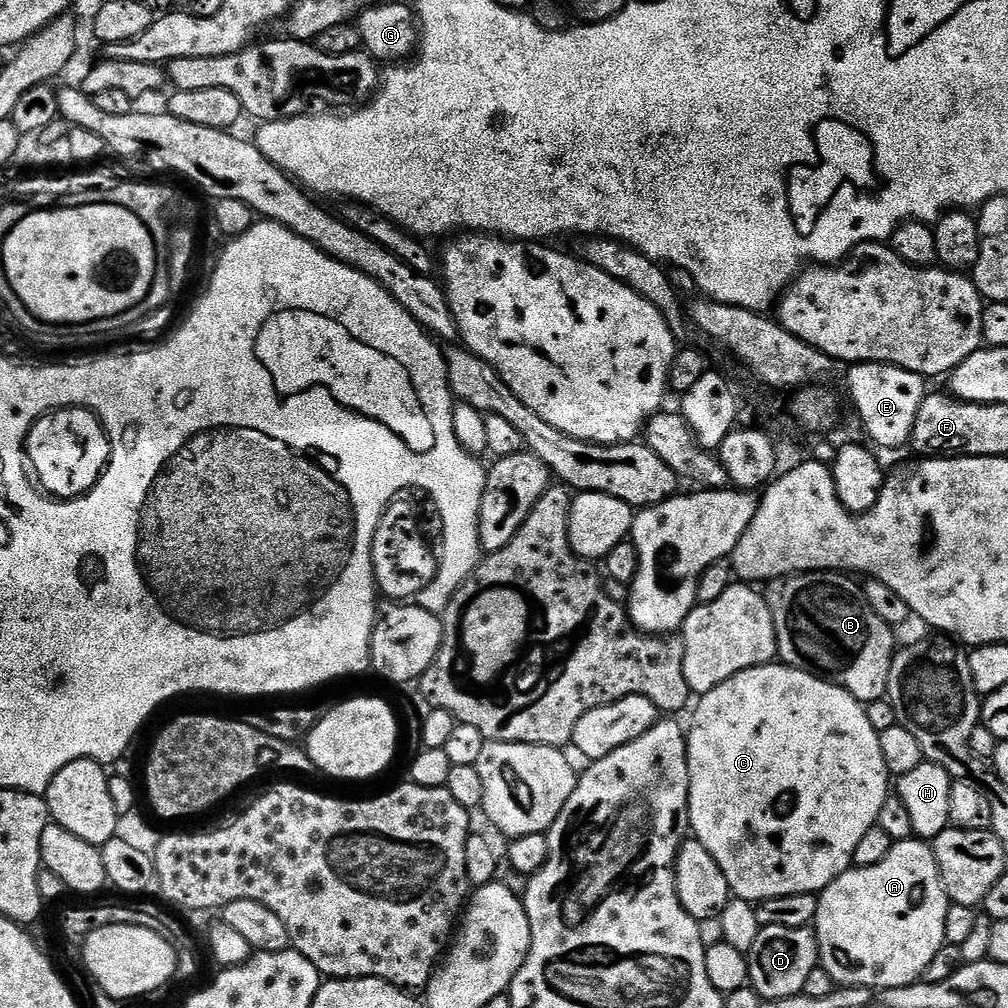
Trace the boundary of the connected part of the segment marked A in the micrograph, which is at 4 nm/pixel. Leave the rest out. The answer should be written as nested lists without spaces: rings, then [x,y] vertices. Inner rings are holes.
[[[919,838],[895,841],[890,854],[886,854],[886,858],[882,858],[882,862],[878,862],[878,866],[866,866],[865,868],[853,866],[848,871],[843,872],[837,880],[830,882],[830,886],[826,886],[823,892],[819,893],[818,910],[814,921],[814,931],[818,942],[818,950],[820,951],[819,967],[824,968],[826,974],[830,974],[830,978],[837,986],[846,988],[883,990],[885,988],[905,988],[908,984],[915,984],[921,979],[926,966],[930,966],[934,954],[938,954],[938,950],[943,948],[946,943],[946,910],[949,903],[946,890],[942,886],[938,862],[932,853],[931,843]]]

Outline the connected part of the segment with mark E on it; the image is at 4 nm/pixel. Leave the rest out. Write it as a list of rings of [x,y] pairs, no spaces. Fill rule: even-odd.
[[[878,362],[853,364],[847,372],[852,404],[860,415],[860,424],[865,434],[873,440],[871,443],[877,449],[900,448],[903,444],[905,447],[911,441],[914,422],[918,418],[918,406],[922,406],[926,395],[925,377],[893,364]]]

